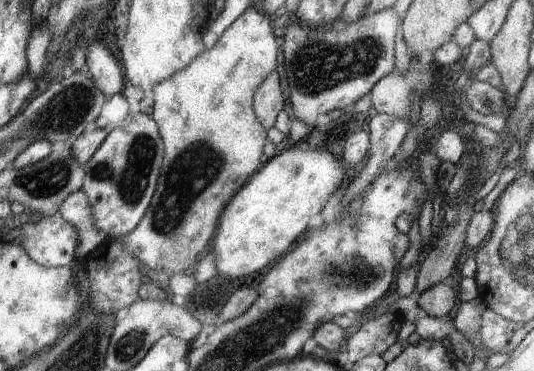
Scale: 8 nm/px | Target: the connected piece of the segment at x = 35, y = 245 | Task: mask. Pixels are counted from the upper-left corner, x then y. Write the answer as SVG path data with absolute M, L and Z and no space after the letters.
M43 216L40 221L23 223L19 228L20 245L43 267L64 267L77 260L77 231L60 216Z

